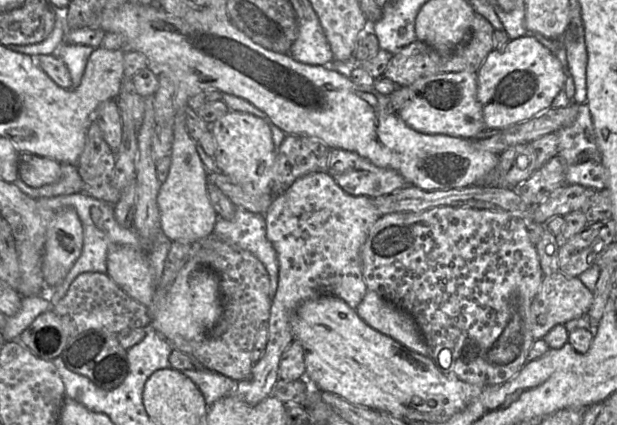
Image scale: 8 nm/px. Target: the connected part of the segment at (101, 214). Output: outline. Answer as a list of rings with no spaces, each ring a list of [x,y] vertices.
[[[72,193],[58,195],[55,197],[42,197],[37,202],[44,208],[61,211],[72,207],[77,211],[83,227],[83,248],[80,256],[66,275],[63,282],[56,287],[47,290],[47,298],[50,305],[55,305],[66,294],[69,286],[74,279],[85,272],[99,272],[107,274],[107,255],[109,249],[114,245],[129,245],[132,247],[142,247],[142,241],[135,228],[126,228],[121,226],[115,219],[114,206],[102,200],[92,198],[84,193]]]

